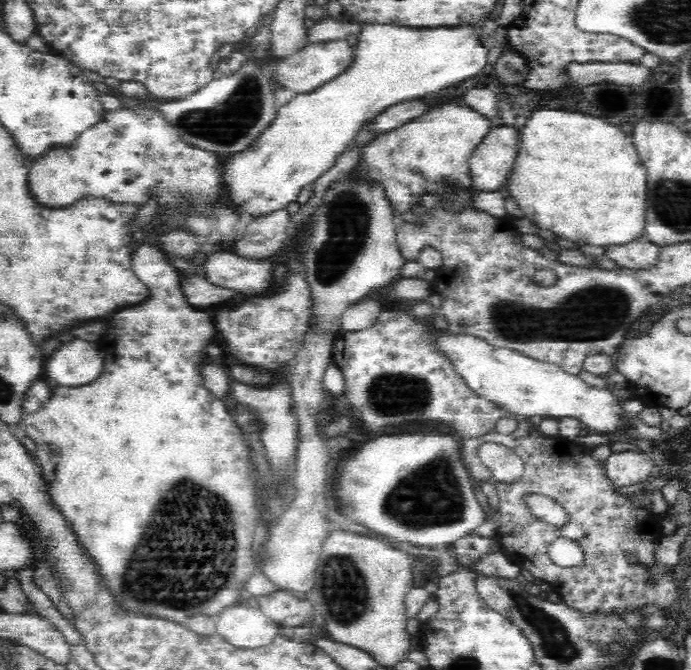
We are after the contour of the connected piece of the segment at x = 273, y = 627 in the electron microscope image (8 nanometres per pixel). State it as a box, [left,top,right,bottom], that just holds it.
[214,602,282,651]

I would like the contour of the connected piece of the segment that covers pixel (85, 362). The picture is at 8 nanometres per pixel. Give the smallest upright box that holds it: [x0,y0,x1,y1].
[46,339,102,386]

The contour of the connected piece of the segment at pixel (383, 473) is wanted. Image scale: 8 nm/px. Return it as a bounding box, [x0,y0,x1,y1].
[336,423,487,548]

